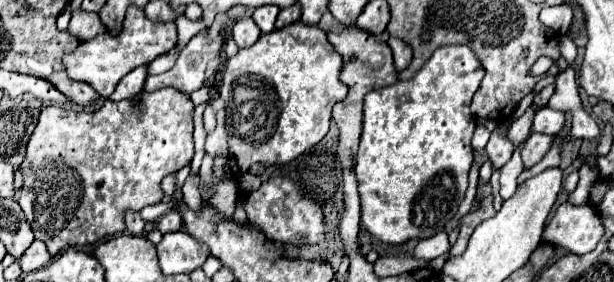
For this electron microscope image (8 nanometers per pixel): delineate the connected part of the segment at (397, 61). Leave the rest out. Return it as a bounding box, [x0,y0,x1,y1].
[388,38,412,72]

